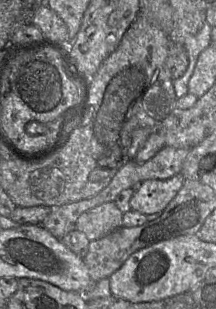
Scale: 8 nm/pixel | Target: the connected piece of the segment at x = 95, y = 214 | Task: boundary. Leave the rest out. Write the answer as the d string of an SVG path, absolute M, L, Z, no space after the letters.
M106 202L82 213L76 221L76 229L90 241L98 240L123 227L123 212L114 202Z

